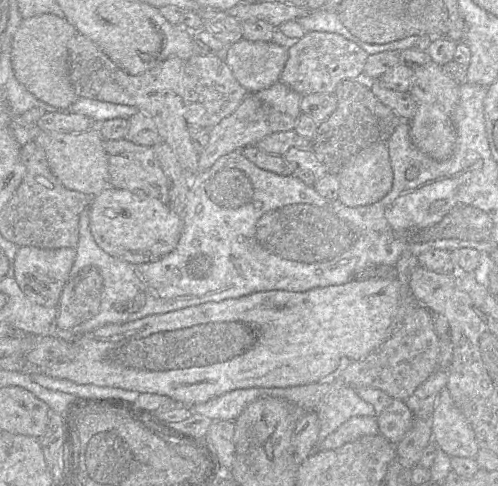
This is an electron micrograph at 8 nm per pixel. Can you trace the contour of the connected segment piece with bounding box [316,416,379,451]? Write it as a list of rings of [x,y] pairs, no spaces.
[[[355,416],[343,423],[322,441],[319,441],[316,450],[328,451],[337,449],[361,437],[376,435],[378,433],[378,423],[375,417]]]

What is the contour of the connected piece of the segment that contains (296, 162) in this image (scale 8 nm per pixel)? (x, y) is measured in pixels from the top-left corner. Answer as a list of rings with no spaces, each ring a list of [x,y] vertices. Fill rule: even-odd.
[[[290,148],[282,156],[291,169],[292,176],[308,186],[313,186],[325,175],[325,166],[311,148]]]

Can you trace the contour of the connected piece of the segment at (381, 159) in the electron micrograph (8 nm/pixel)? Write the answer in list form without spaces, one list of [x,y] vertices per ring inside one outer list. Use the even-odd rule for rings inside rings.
[[[386,142],[373,144],[352,157],[337,174],[339,180],[338,200],[348,206],[366,206],[380,201],[391,190],[393,170]]]

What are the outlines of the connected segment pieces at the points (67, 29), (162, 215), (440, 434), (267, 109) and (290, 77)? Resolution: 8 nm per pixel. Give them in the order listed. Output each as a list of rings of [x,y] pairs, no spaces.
[[[43,14],[23,19],[12,40],[11,63],[16,79],[37,99],[59,109],[67,109],[78,100],[69,79],[67,52],[69,40],[77,34],[65,18]]]
[[[113,187],[92,197],[89,219],[97,245],[109,255],[132,264],[157,261],[172,252],[183,228],[183,216],[158,199]]]
[[[446,388],[439,394],[430,424],[432,441],[449,457],[474,459],[477,456],[480,448],[474,431]]]
[[[247,93],[238,108],[218,124],[209,129],[209,141],[199,154],[198,172],[209,169],[220,157],[246,146],[256,145],[264,137],[276,133],[293,130],[297,119],[281,113],[269,104],[260,100],[255,93]]]
[[[308,32],[288,49],[288,59],[279,82],[301,96],[314,93],[334,94],[338,84],[344,80],[361,79],[368,54],[343,36],[330,32]]]

